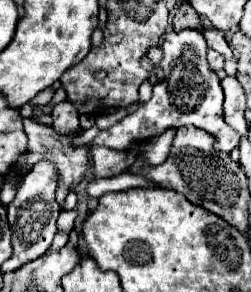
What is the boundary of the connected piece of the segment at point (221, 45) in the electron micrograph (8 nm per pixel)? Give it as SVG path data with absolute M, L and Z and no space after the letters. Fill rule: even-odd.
M205 29L205 39L207 39L207 43L211 45L211 49L215 49L215 51L219 51L225 59L231 59L233 57L233 53L231 53L231 47L227 45L227 41L225 41L225 37L223 37L223 33L221 31L215 31L215 29Z

